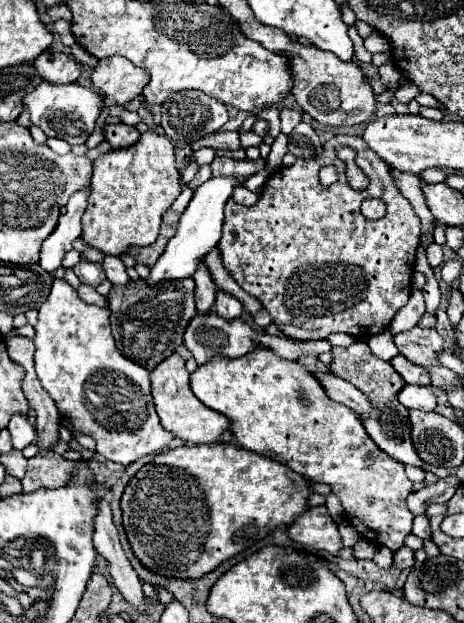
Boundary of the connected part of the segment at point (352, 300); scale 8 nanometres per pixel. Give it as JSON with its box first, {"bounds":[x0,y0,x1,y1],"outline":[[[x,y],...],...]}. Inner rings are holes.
{"bounds":[218,135,420,339],"outline":[[[336,135],[336,137],[332,137],[328,143],[324,143],[324,151],[322,151],[322,155],[318,155],[316,159],[308,159],[308,161],[298,159],[292,167],[280,167],[280,169],[276,169],[276,171],[268,177],[268,181],[266,181],[266,185],[264,185],[264,189],[262,189],[260,199],[258,199],[256,205],[244,207],[244,205],[236,205],[234,201],[228,201],[226,207],[224,207],[224,227],[222,227],[222,237],[220,237],[218,249],[220,249],[220,253],[222,253],[222,263],[224,263],[224,267],[226,267],[226,269],[230,271],[230,275],[238,281],[238,285],[240,285],[248,295],[260,299],[260,303],[264,305],[264,309],[270,311],[270,315],[272,315],[272,319],[274,319],[276,325],[290,325],[290,327],[280,327],[286,335],[290,335],[290,337],[294,337],[294,339],[324,339],[324,337],[328,337],[330,333],[348,333],[348,335],[352,335],[352,337],[368,339],[368,337],[372,337],[372,335],[378,335],[378,333],[386,331],[388,325],[390,325],[390,321],[392,321],[392,317],[408,303],[408,297],[410,297],[410,291],[412,291],[412,267],[414,267],[414,257],[416,257],[418,245],[420,245],[420,219],[416,219],[416,213],[414,213],[410,201],[400,193],[400,189],[398,189],[398,185],[396,185],[396,179],[394,179],[394,175],[392,175],[392,171],[390,171],[390,167],[388,167],[372,149],[368,149],[368,145],[366,145],[360,137]],[[340,145],[348,145],[348,147],[352,147],[352,149],[356,151],[356,165],[358,165],[358,167],[368,175],[368,179],[370,179],[370,187],[368,187],[368,189],[364,189],[364,191],[354,191],[354,189],[346,183],[346,163],[336,157],[336,147],[340,147]],[[326,165],[332,165],[332,167],[336,167],[336,171],[338,171],[338,181],[332,183],[330,187],[324,187],[324,185],[320,183],[320,179],[318,179],[318,171],[320,171],[322,167],[326,167]],[[372,197],[382,199],[382,201],[386,203],[386,215],[384,215],[382,219],[376,219],[376,221],[366,219],[366,217],[360,213],[360,203],[362,203],[364,199],[372,199]]]}

